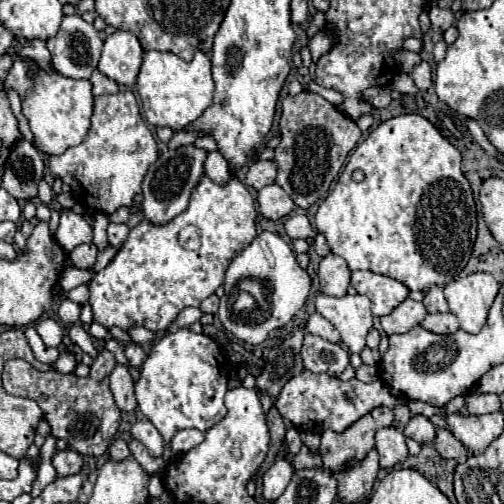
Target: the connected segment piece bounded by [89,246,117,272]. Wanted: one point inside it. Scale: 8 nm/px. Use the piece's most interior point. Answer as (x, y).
(105, 257)

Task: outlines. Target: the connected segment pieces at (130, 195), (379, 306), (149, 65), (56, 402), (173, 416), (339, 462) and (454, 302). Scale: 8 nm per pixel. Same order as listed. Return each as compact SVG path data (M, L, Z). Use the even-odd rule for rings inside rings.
M123 90L111 96L99 96L93 104L93 116L91 116L91 128L85 136L85 140L77 146L67 148L59 156L49 156L49 170L53 178L61 178L63 184L69 184L71 188L79 186L79 194L73 194L73 198L87 210L113 214L119 206L131 206L135 194L141 192L141 182L147 172L147 168L157 160L157 144L153 140L153 134L149 132L146 123L141 120L137 100L131 90Z
M369 270L351 272L351 286L357 290L357 294L365 294L371 300L373 316L389 314L409 296L409 288L399 280Z
M197 50L191 62L185 62L171 52L145 52L137 76L137 92L149 124L167 126L175 132L183 130L213 104L213 90L215 84L211 78L211 62L205 52Z
M109 350L99 352L99 356L91 364L91 372L87 378L79 378L75 374L61 374L57 370L39 372L29 362L15 358L5 364L3 388L13 396L35 400L43 410L43 416L51 428L53 438L67 440L67 446L79 454L103 456L109 448L109 442L115 440L119 428L119 410L109 390L109 374L113 372L115 366L117 362ZM107 408L111 408L111 432L103 428Z
M181 328L177 332L167 332L163 338L155 340L141 370L139 370L139 380L135 382L135 398L139 404L139 410L143 416L159 430L159 434L165 440L165 448L162 457L166 462L174 459L169 440L173 438L175 432L183 428L197 428L201 432L207 432L213 428L217 422L221 422L227 414L227 408L223 404L223 398L229 390L228 386L228 362L219 346L205 334L195 334L189 328Z
M379 406L359 418L353 426L349 426L343 434L335 434L333 430L325 430L321 434L319 454L323 464L333 472L347 466L349 460L361 460L375 446L375 432L385 426L393 426L395 416L387 406Z
M487 272L469 274L445 286L445 300L449 310L457 316L465 332L477 334L483 328L499 288L501 284Z

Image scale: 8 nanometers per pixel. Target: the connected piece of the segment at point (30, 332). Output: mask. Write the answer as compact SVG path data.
M27 328L27 330L25 330L25 336L27 336L27 342L29 342L29 346L31 346L31 350L33 350L33 354L35 354L35 358L37 358L39 362L53 364L53 362L57 360L59 350L45 346L43 340L39 338L39 334L35 332L35 328Z

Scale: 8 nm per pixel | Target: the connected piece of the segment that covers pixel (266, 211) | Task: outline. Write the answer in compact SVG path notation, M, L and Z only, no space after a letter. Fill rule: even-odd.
M269 184L269 186L261 188L257 194L257 204L259 204L261 216L269 218L273 222L287 216L295 208L289 194L285 194L285 190L281 190L281 186L277 186L277 184Z

